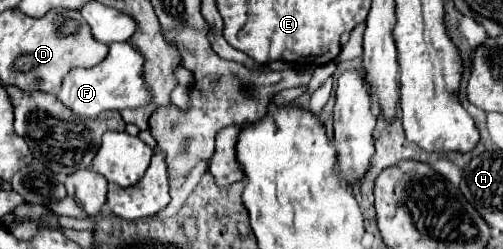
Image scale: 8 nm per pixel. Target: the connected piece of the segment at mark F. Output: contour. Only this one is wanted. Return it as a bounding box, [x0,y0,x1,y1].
[57,43,151,117]

